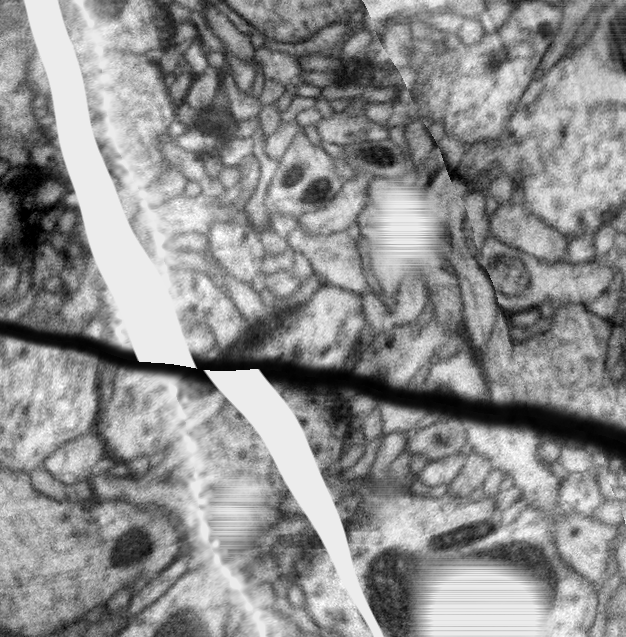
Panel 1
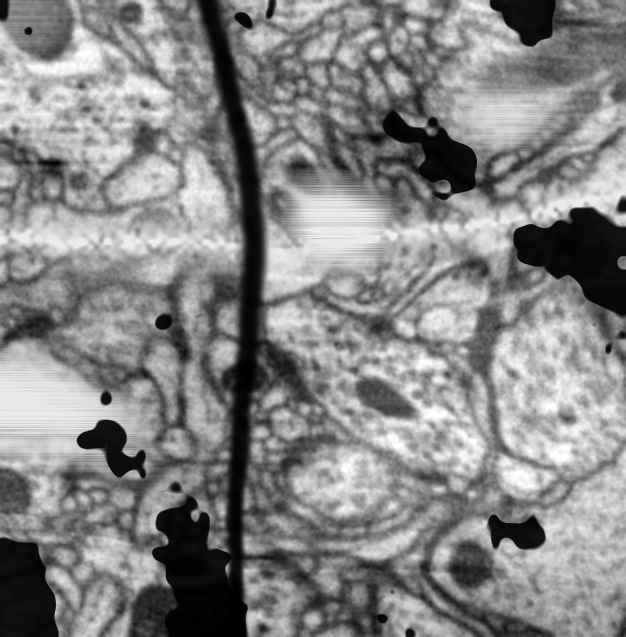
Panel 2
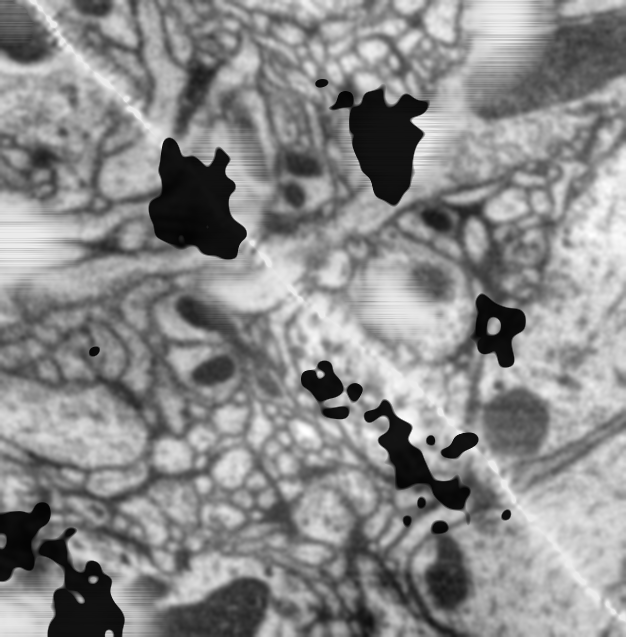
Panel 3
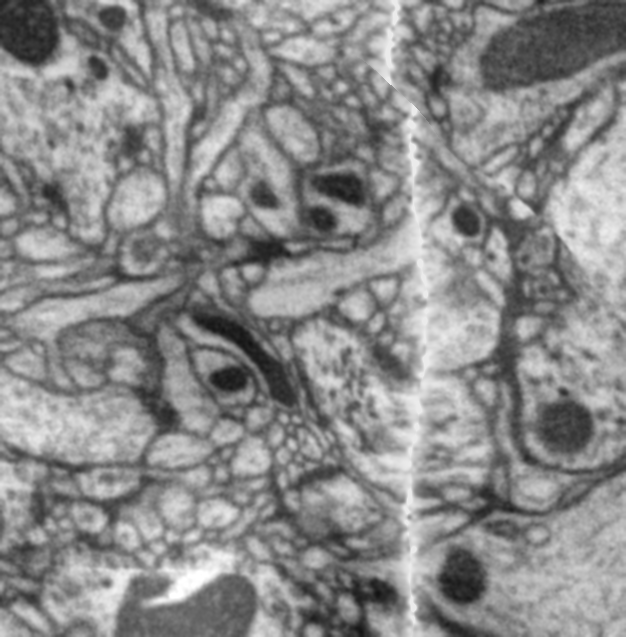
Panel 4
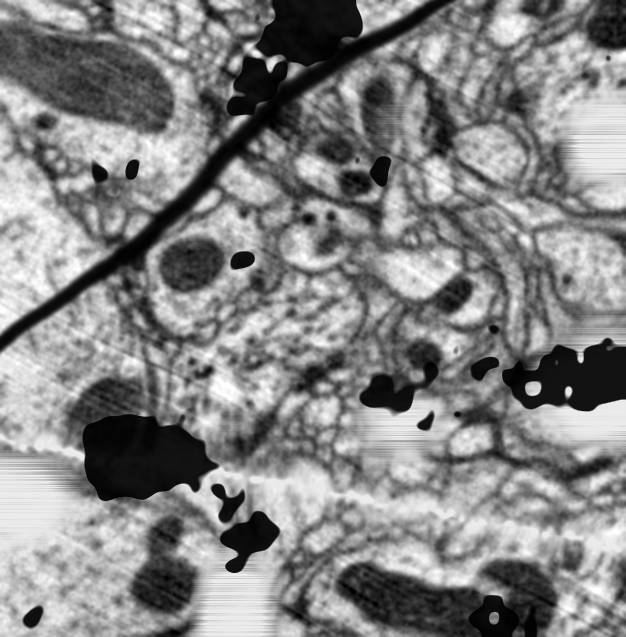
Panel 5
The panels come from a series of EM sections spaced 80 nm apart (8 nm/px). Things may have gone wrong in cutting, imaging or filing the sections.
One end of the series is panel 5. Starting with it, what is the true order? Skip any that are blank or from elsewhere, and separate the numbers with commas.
5, 3, 4, 2, 1

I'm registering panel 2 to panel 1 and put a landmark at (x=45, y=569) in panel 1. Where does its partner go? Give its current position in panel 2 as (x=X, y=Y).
(x=561, y=570)

